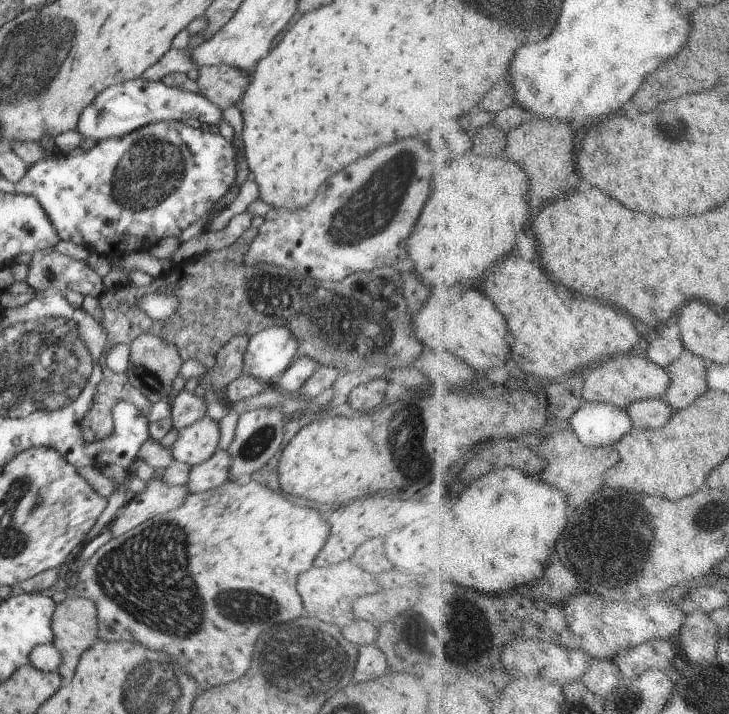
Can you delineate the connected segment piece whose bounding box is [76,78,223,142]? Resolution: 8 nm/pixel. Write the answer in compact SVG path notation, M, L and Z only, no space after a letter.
M132 79L103 90L82 111L76 130L83 138L101 141L107 138L118 138L140 128L141 126L160 121L181 121L196 118L201 123L216 126L223 118L223 111L211 100L200 93L189 93L164 83L146 79Z

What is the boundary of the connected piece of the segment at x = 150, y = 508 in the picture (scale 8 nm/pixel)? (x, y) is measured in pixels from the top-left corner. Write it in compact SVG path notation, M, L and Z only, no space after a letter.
M149 480L146 484L144 493L130 495L130 503L126 510L122 510L122 516L111 522L109 527L112 527L113 538L140 526L156 515L177 509L192 494L186 485L172 486L159 480Z

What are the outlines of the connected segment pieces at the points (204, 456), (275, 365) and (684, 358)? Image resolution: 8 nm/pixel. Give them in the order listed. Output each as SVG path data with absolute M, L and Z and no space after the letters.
M204 415L179 431L177 440L171 446L174 462L186 463L191 467L206 462L218 450L219 438L218 422Z
M274 326L260 334L251 335L245 352L244 371L255 376L268 389L270 384L280 378L281 374L298 358L298 347L298 340L286 326Z
M686 349L682 356L667 368L673 378L673 385L665 397L676 412L686 410L709 392L710 367L707 359Z

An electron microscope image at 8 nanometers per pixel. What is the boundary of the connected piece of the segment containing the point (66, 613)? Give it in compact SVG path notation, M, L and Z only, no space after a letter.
M72 592L55 606L55 611L51 620L51 629L53 630L53 643L62 655L62 666L60 674L64 678L62 684L70 682L74 676L74 668L78 658L82 656L85 650L88 650L98 639L98 619L97 608L94 601L85 596L78 596Z

